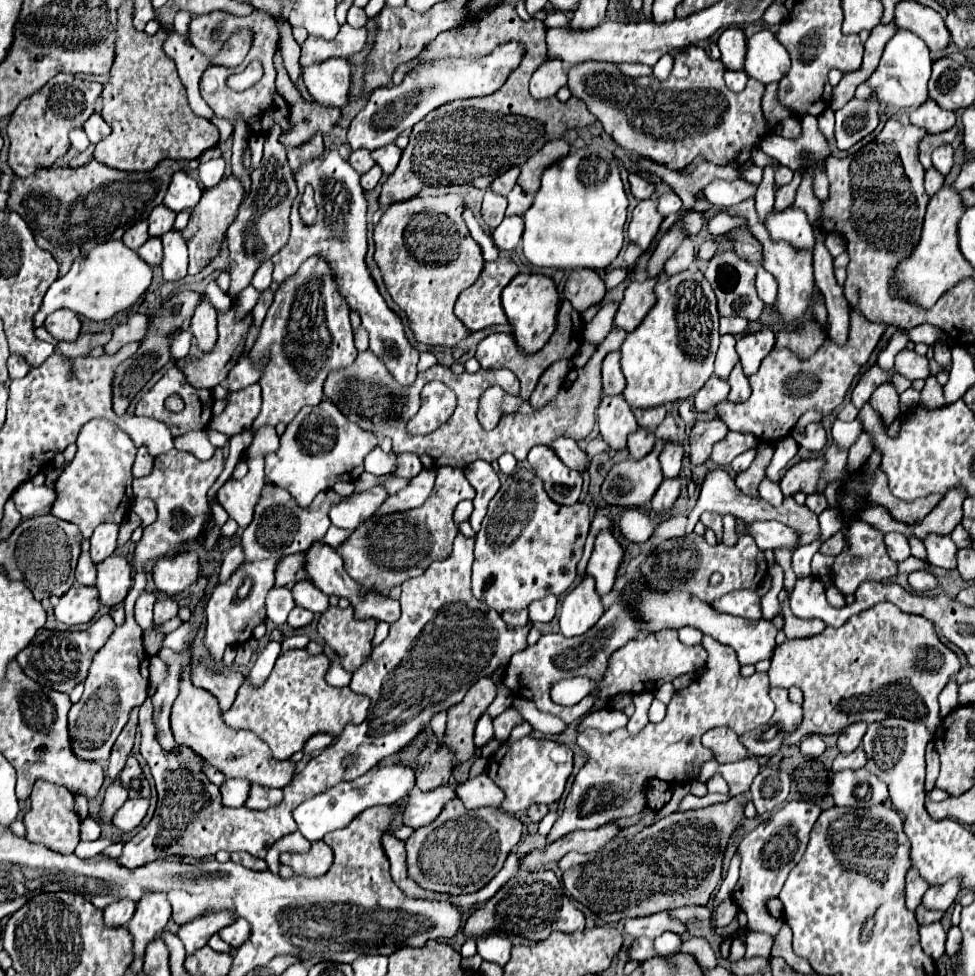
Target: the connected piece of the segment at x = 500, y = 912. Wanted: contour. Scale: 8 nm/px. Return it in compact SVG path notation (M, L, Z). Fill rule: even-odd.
M530 871L510 879L492 899L488 899L480 909L472 911L464 925L464 933L472 937L484 935L492 929L510 935L522 935L532 941L544 941L552 931L582 931L584 915L564 895L564 887L554 871Z

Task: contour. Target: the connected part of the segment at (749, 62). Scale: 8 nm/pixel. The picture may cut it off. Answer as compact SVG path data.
M758 31L748 39L744 71L748 77L768 85L778 83L790 69L790 57L772 31Z

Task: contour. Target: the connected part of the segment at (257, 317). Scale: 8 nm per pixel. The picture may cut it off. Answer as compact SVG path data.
M272 282L270 287L263 292L257 304L252 310L255 325L260 328L264 319L266 317L266 313L273 301L274 293L276 289L278 289L279 285L276 282Z

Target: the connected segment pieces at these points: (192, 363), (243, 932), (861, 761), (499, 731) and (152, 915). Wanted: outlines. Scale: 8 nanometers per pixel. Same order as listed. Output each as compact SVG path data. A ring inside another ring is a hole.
M234 309L218 315L218 343L200 359L176 359L176 367L184 373L192 387L212 389L222 385L244 347L244 321L234 321Z
M238 919L234 925L224 927L224 929L220 931L220 937L222 937L228 945L232 945L234 949L238 949L240 945L244 945L244 943L250 939L250 923Z
M858 747L854 753L850 753L850 755L838 755L836 759L834 759L834 765L832 765L832 769L834 771L842 771L842 769L860 769L860 767L864 767L866 765L866 753L864 753L864 749L862 747Z
M508 707L502 715L498 715L496 719L494 719L494 731L496 731L496 739L500 741L500 743L504 743L508 737L510 737L510 731L514 729L514 725L520 721L522 717L518 715L518 711L516 709L512 709L512 707Z
M144 893L138 901L136 913L128 923L134 935L134 955L144 957L146 945L156 939L170 919L170 903L164 893Z

